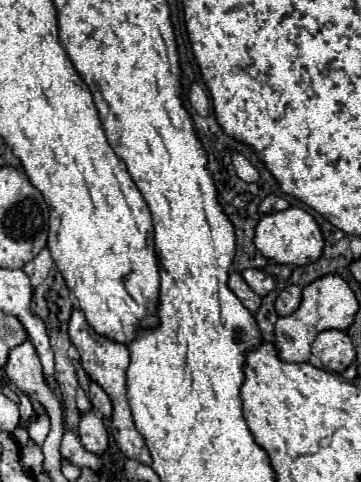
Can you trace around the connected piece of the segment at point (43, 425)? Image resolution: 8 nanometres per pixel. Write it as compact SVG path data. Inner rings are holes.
M38 415L36 419L34 419L34 423L32 423L32 427L30 427L30 433L32 433L32 439L36 441L36 445L38 447L42 447L42 443L44 443L44 439L46 439L46 435L48 435L48 431L50 431L50 417L48 415ZM38 429L38 437L34 437L34 431Z

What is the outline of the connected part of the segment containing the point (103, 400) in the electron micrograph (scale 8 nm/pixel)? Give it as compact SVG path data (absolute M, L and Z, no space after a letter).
M90 383L90 391L88 391L88 397L92 401L92 407L94 411L98 411L102 417L112 417L112 403L108 399L108 395L104 393L104 389L98 385L98 383Z

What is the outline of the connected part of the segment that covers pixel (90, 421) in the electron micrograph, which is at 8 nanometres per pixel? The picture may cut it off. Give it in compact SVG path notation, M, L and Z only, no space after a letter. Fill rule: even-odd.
M82 413L80 415L80 427L78 435L82 445L96 455L102 455L108 447L108 433L104 429L102 419L96 413Z

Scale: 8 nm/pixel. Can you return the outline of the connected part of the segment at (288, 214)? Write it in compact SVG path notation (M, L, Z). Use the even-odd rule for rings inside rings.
M288 207L286 211L268 213L260 219L256 227L256 235L254 235L254 245L266 259L274 259L276 263L308 265L320 257L324 239L322 239L318 223L314 221L310 213L306 213L300 207Z

